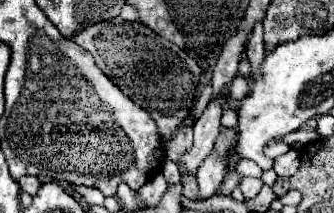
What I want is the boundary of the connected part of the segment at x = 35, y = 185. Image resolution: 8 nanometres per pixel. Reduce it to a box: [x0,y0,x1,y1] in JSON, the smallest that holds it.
[18,176,40,196]

